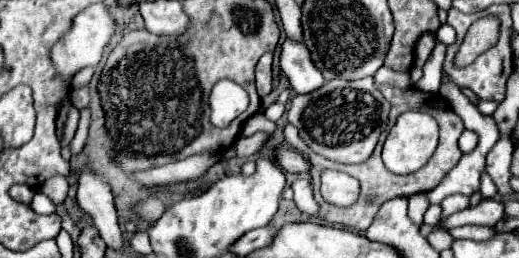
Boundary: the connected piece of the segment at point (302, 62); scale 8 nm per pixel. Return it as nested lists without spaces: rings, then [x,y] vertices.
[[[286,39],[282,43],[280,69],[288,77],[294,93],[300,93],[300,95],[316,91],[324,83],[324,77],[314,67],[314,63],[310,59],[310,51],[306,49],[306,45],[302,41]]]

